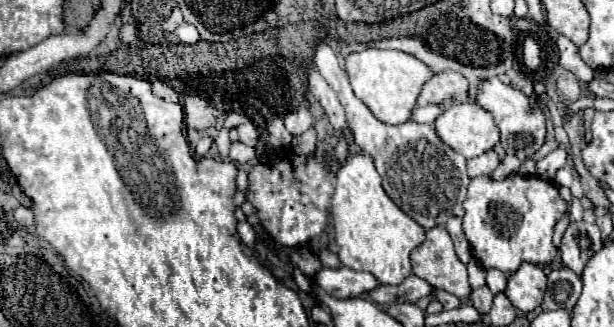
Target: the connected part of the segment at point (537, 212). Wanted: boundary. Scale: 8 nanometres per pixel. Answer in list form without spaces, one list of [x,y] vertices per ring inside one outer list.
[[[490,175],[476,177],[468,187],[464,209],[466,239],[474,257],[486,269],[496,267],[504,273],[514,273],[524,261],[544,265],[554,259],[556,247],[552,245],[552,233],[556,221],[566,211],[566,203],[552,181],[522,175],[508,175],[502,181],[494,181]]]

